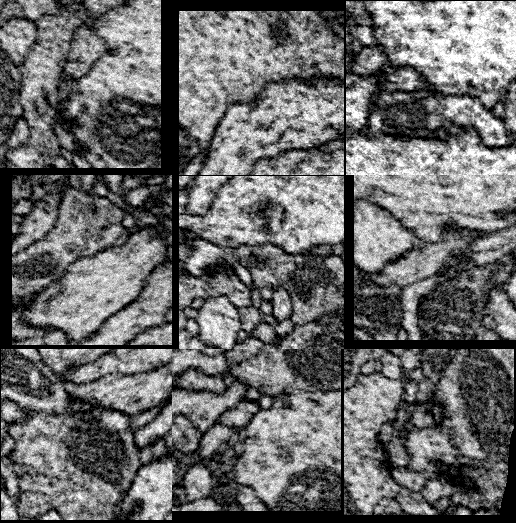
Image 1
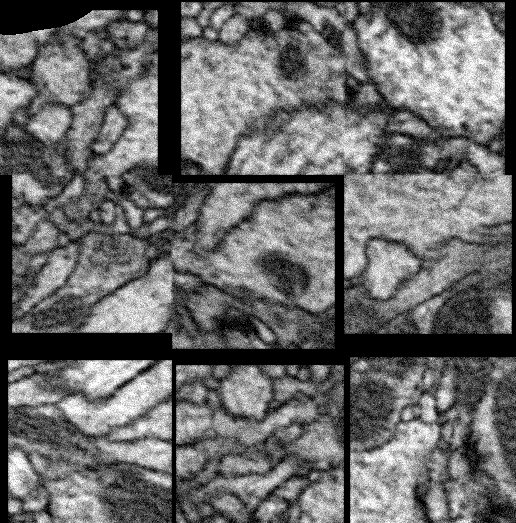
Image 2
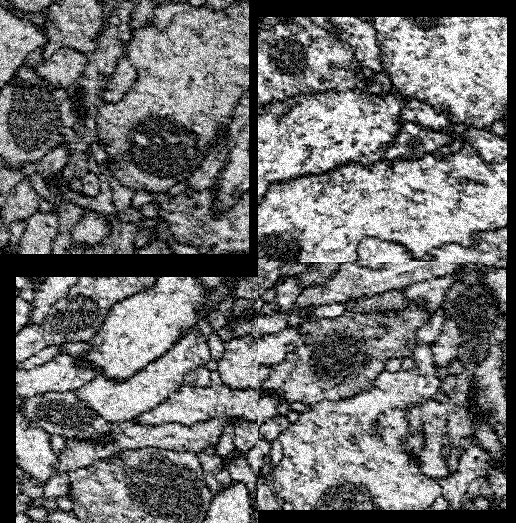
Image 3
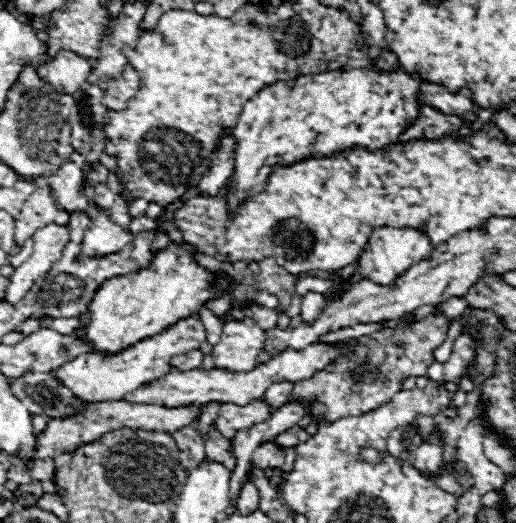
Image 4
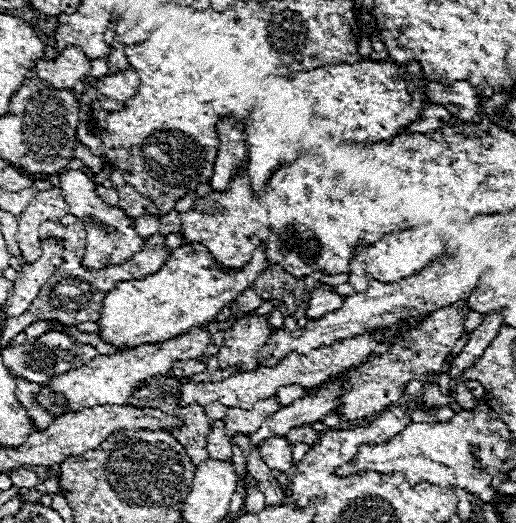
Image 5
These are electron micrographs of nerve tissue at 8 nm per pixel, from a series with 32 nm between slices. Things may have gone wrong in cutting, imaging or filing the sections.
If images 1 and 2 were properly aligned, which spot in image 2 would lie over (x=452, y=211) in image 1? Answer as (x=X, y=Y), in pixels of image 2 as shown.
(x=453, y=231)

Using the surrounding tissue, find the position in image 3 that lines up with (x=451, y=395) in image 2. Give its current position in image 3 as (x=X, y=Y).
(x=453, y=353)

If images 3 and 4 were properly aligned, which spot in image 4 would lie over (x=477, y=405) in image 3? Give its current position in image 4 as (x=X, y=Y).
(x=487, y=422)

